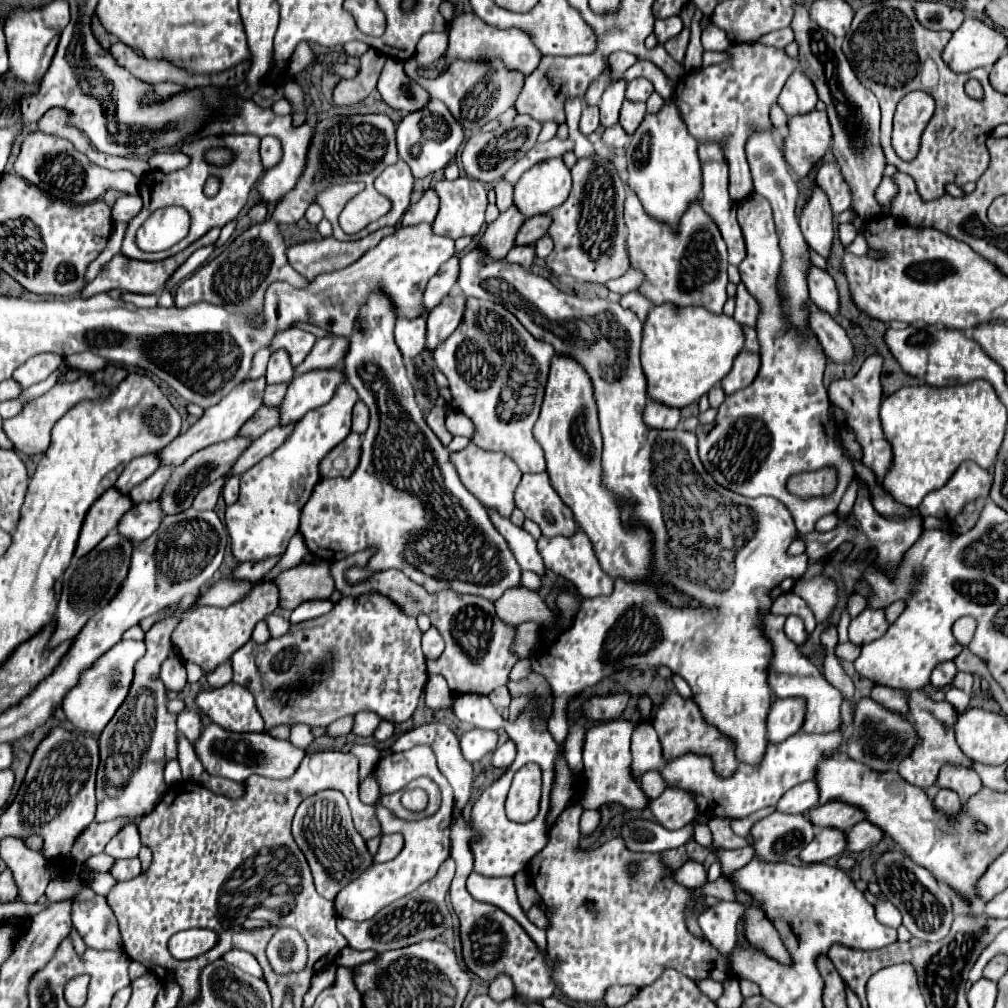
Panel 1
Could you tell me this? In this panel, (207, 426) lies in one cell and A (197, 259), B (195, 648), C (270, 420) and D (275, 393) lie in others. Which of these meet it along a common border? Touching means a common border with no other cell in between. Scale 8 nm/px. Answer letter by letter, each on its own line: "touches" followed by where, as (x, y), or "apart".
A: apart
B: apart
C: touches (249, 418)
D: touches (263, 394)

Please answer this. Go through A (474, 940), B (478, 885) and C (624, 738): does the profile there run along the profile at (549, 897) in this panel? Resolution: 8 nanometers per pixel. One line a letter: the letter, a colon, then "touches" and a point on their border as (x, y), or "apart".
A: touches (552, 970)
B: touches (546, 942)
C: touches (581, 804)

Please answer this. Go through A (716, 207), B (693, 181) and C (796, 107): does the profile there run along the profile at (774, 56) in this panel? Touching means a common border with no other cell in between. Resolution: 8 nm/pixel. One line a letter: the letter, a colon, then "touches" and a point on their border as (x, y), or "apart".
A: touches (727, 165)
B: touches (683, 120)
C: touches (784, 84)

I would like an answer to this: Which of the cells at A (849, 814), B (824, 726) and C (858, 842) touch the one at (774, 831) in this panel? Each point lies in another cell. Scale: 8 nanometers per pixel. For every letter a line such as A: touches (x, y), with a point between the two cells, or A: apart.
A: touches (811, 821)
B: apart
C: apart

